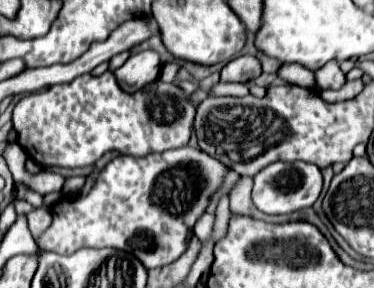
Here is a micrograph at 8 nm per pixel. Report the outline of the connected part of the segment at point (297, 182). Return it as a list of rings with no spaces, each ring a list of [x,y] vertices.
[[[276,162],[262,168],[254,178],[252,202],[264,214],[292,214],[296,210],[310,208],[322,192],[322,172],[308,162]]]

